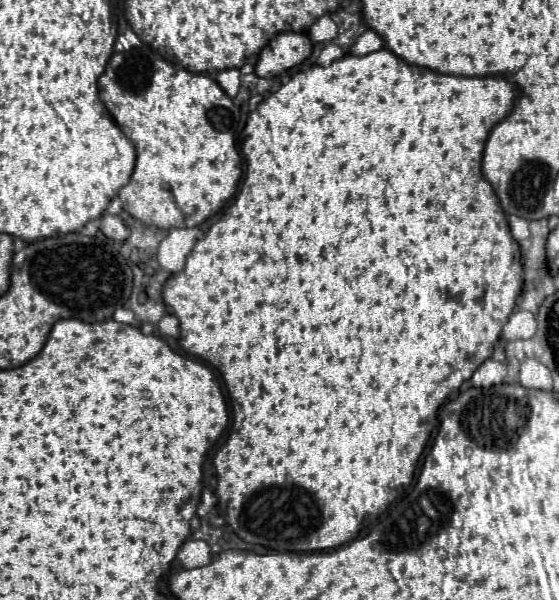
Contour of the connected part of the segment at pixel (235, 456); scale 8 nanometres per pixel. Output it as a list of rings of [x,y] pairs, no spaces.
[[[380,49],[368,55],[352,55],[346,53],[342,59],[330,63],[328,67],[322,65],[312,65],[308,71],[300,71],[296,73],[286,85],[282,85],[278,91],[274,91],[272,95],[268,95],[254,113],[250,113],[248,123],[244,127],[244,143],[242,143],[242,155],[246,159],[246,177],[244,177],[244,187],[240,189],[238,197],[234,199],[234,203],[224,211],[222,219],[216,221],[204,239],[200,239],[196,243],[196,247],[192,249],[192,253],[186,259],[186,267],[180,273],[174,273],[166,285],[164,285],[164,303],[168,307],[172,307],[172,313],[180,319],[180,345],[208,361],[212,367],[216,367],[228,387],[230,399],[232,399],[232,429],[230,429],[230,437],[228,441],[218,449],[216,457],[214,457],[214,467],[216,467],[216,477],[218,477],[218,487],[216,487],[216,497],[220,501],[220,513],[224,515],[226,523],[232,525],[232,529],[236,531],[236,535],[248,543],[256,543],[256,545],[264,545],[276,551],[322,551],[322,549],[332,549],[332,547],[340,547],[352,539],[358,537],[360,529],[366,523],[376,521],[386,509],[388,505],[396,499],[396,489],[408,487],[414,479],[414,471],[416,471],[416,463],[426,447],[426,441],[436,425],[438,419],[438,409],[440,405],[448,399],[448,395],[452,391],[458,391],[458,387],[468,381],[472,377],[472,373],[492,355],[496,341],[500,339],[502,327],[508,321],[508,317],[512,315],[516,301],[522,293],[522,257],[520,257],[520,247],[516,243],[516,239],[510,233],[508,227],[508,219],[500,207],[500,201],[492,189],[492,185],[486,181],[486,177],[482,175],[482,153],[486,147],[486,139],[490,135],[490,131],[504,121],[514,105],[518,101],[518,87],[516,83],[512,83],[506,77],[496,77],[496,75],[488,75],[488,77],[456,77],[456,75],[444,75],[444,73],[436,73],[432,69],[426,67],[418,67],[418,65],[410,65],[404,59],[400,59],[398,55],[394,55],[390,49]]]

